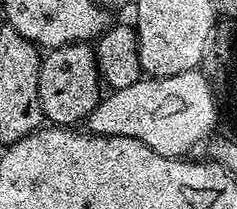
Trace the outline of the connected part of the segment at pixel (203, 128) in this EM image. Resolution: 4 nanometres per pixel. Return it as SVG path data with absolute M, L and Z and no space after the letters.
M203 69L178 72L178 76L166 76L165 78L141 77L139 82L130 84L130 88L112 90L101 97L100 103L90 112L86 119L86 126L91 133L102 136L130 136L142 140L154 152L158 152L167 158L178 158L194 149L196 145L207 143L213 137L216 126L216 98L214 87L204 74Z

